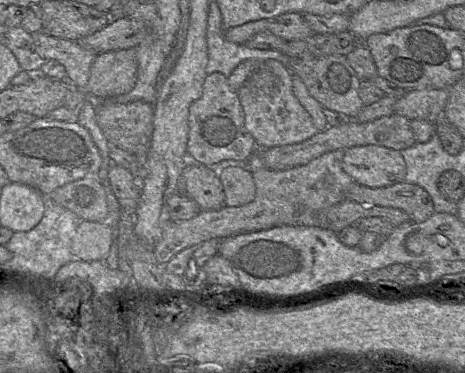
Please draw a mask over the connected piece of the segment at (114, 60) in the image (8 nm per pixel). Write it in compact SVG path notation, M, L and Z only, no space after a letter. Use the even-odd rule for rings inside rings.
M124 49L97 55L90 67L84 91L97 99L110 99L131 91L137 81L136 49Z

